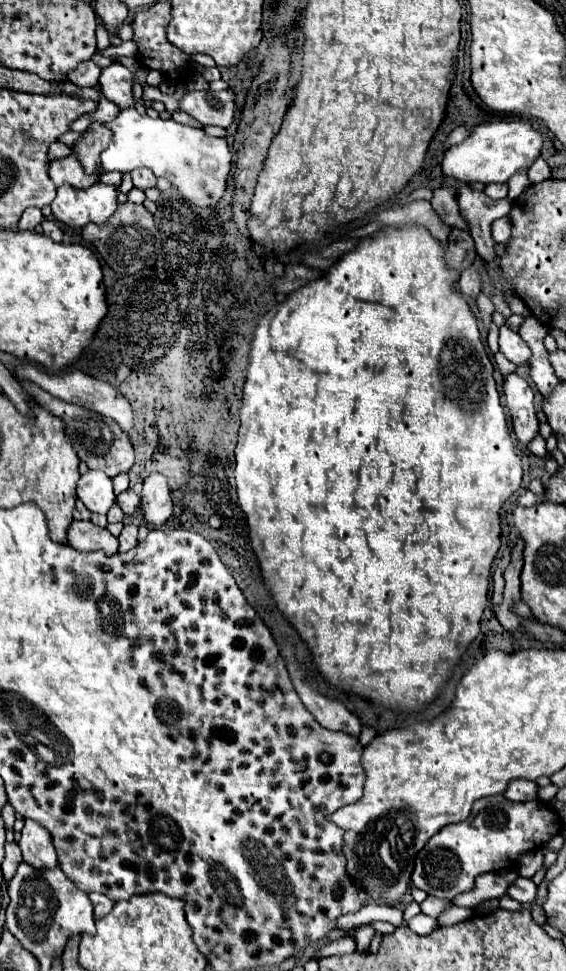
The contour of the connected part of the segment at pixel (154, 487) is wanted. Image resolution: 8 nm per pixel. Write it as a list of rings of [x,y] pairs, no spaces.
[[[152,472],[146,480],[144,480],[144,490],[142,490],[142,512],[144,518],[154,524],[160,526],[164,524],[170,514],[172,514],[172,498],[170,498],[170,484],[166,480],[164,474],[160,472]]]

